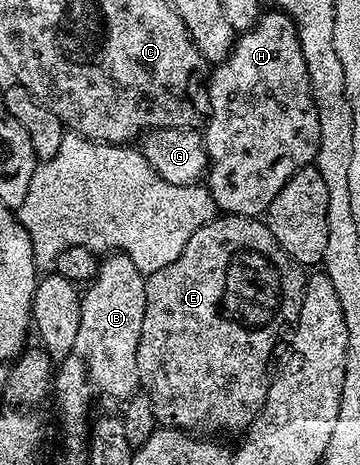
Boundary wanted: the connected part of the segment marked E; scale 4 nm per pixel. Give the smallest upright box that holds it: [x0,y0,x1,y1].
[138,213,305,433]

